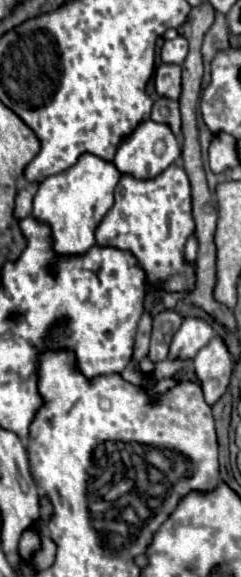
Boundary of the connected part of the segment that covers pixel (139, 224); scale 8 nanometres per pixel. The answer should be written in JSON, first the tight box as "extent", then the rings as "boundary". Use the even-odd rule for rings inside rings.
{"extent":[96,164,196,292],"boundary":[[[172,164],[160,176],[152,180],[138,180],[132,176],[122,176],[116,186],[116,202],[110,212],[104,216],[100,226],[96,228],[96,244],[110,246],[118,250],[128,250],[138,260],[138,266],[146,274],[148,290],[162,290],[162,292],[192,292],[196,286],[196,264],[190,264],[184,254],[184,246],[188,236],[194,232],[194,218],[192,218],[192,200],[190,200],[190,184],[184,168]]]}

